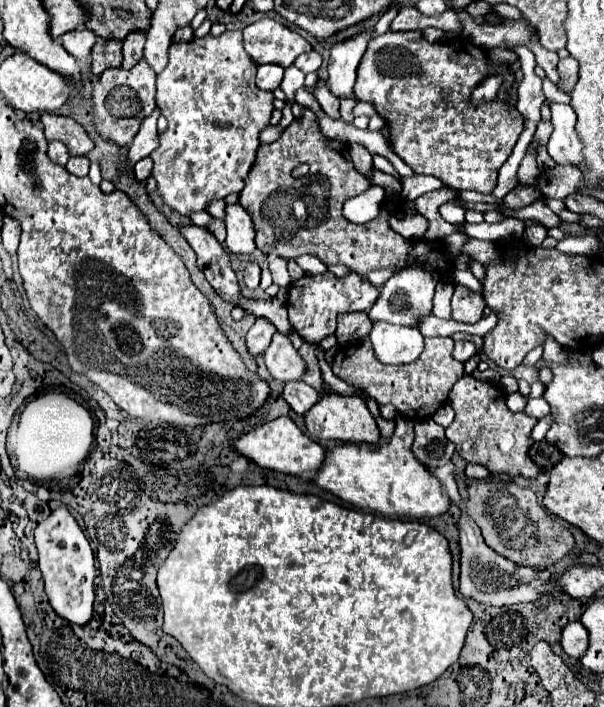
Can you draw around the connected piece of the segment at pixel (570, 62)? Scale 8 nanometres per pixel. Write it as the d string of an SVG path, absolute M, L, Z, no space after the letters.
M574 57L560 59L560 63L558 63L558 75L560 75L560 81L558 81L560 91L570 93L574 89L576 81L578 81L578 61Z

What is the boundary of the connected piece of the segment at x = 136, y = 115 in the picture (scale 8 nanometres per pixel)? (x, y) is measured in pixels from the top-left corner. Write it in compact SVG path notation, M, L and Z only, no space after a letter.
M142 57L132 69L112 67L106 69L92 91L92 121L102 139L116 145L130 145L142 119L152 113L156 105L156 73Z

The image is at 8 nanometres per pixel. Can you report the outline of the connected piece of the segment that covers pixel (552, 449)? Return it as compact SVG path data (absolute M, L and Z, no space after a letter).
M538 441L532 449L530 449L530 457L540 465L544 467L546 471L556 465L560 459L562 459L562 451L554 445L554 443L548 443L548 441Z

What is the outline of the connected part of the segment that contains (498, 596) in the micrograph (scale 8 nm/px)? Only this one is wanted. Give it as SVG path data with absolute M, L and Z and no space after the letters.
M464 513L458 521L458 531L460 531L460 549L462 549L462 559L460 559L460 593L482 601L486 605L514 605L520 601L536 601L544 593L550 591L550 583L544 581L540 571L534 571L530 567L518 567L510 563L508 559L502 559L498 553L494 553L482 539L482 533L478 525Z

